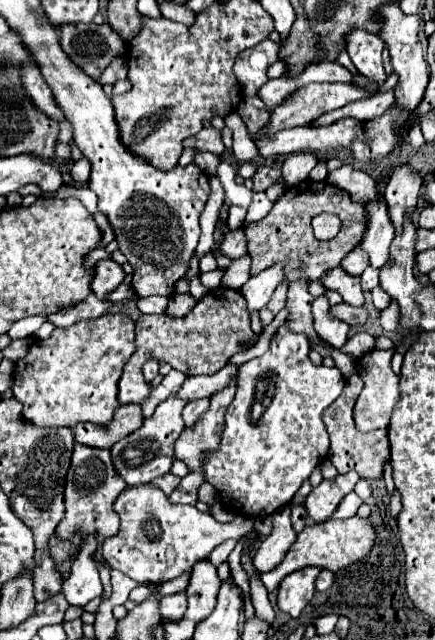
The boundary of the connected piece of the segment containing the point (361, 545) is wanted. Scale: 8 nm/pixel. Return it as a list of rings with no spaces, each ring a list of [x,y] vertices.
[[[351,516],[347,520],[325,520],[321,524],[305,526],[303,532],[297,534],[297,540],[291,544],[285,560],[271,572],[261,574],[261,580],[269,592],[275,592],[277,586],[281,584],[281,578],[305,566],[319,566],[319,568],[337,572],[339,568],[345,568],[357,560],[363,560],[371,552],[373,542],[375,542],[375,532],[371,528],[371,522],[359,516]]]

